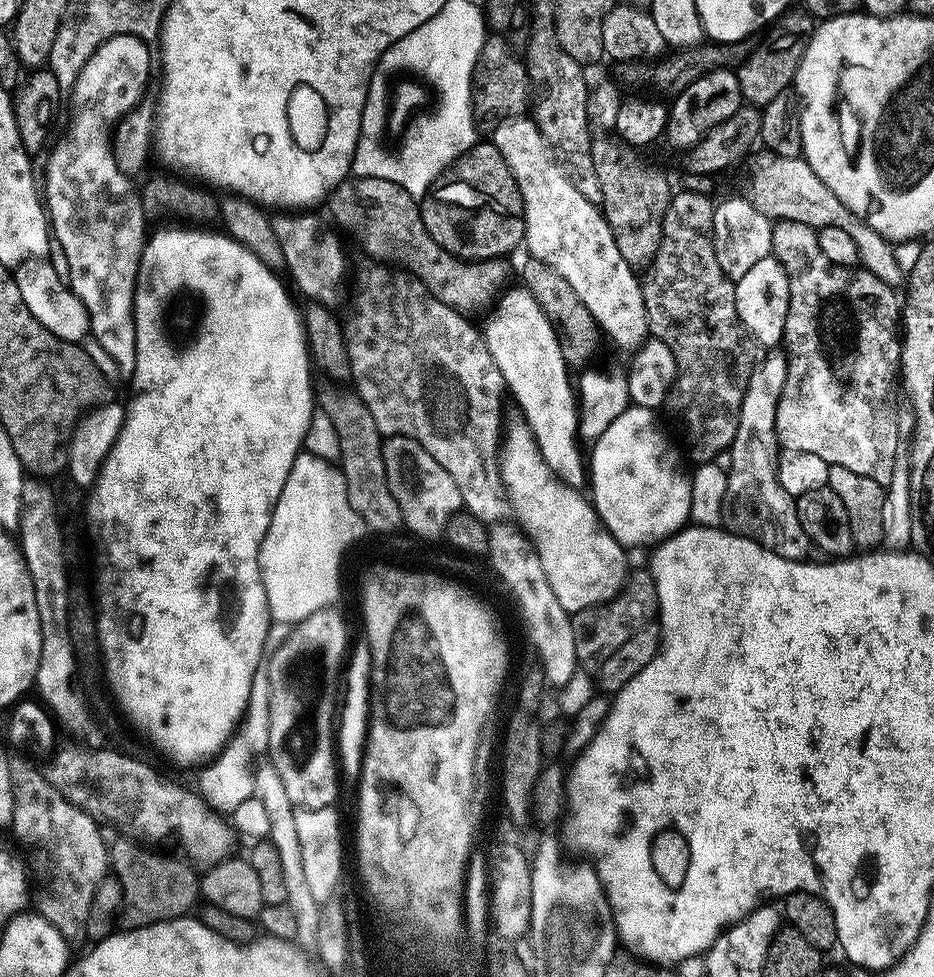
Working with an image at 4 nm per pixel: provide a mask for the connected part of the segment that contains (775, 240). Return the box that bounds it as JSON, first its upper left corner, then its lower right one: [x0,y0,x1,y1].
[772,220,902,485]

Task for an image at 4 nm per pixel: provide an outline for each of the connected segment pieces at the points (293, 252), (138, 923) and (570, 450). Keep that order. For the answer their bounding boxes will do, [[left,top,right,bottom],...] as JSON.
[[271,210,348,310],[110,840,202,929],[486,286,586,489]]

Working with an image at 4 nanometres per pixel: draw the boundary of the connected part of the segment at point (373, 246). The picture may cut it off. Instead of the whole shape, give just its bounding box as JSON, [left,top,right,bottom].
[326,176,514,312]

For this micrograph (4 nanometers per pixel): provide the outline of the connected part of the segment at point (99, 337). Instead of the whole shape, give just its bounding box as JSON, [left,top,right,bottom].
[42,36,152,378]

